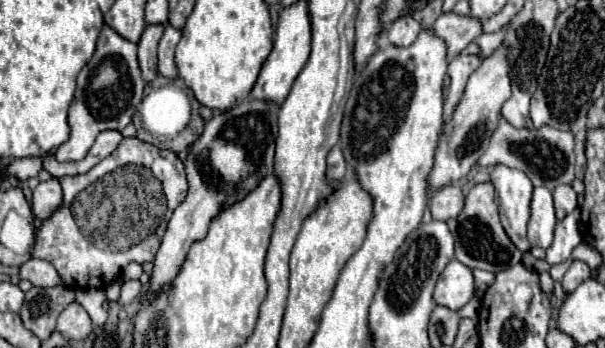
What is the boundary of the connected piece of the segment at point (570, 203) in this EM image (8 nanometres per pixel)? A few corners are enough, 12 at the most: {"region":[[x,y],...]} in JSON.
{"region":[[572,185],[554,189],[554,209],[562,221],[578,205]]}

